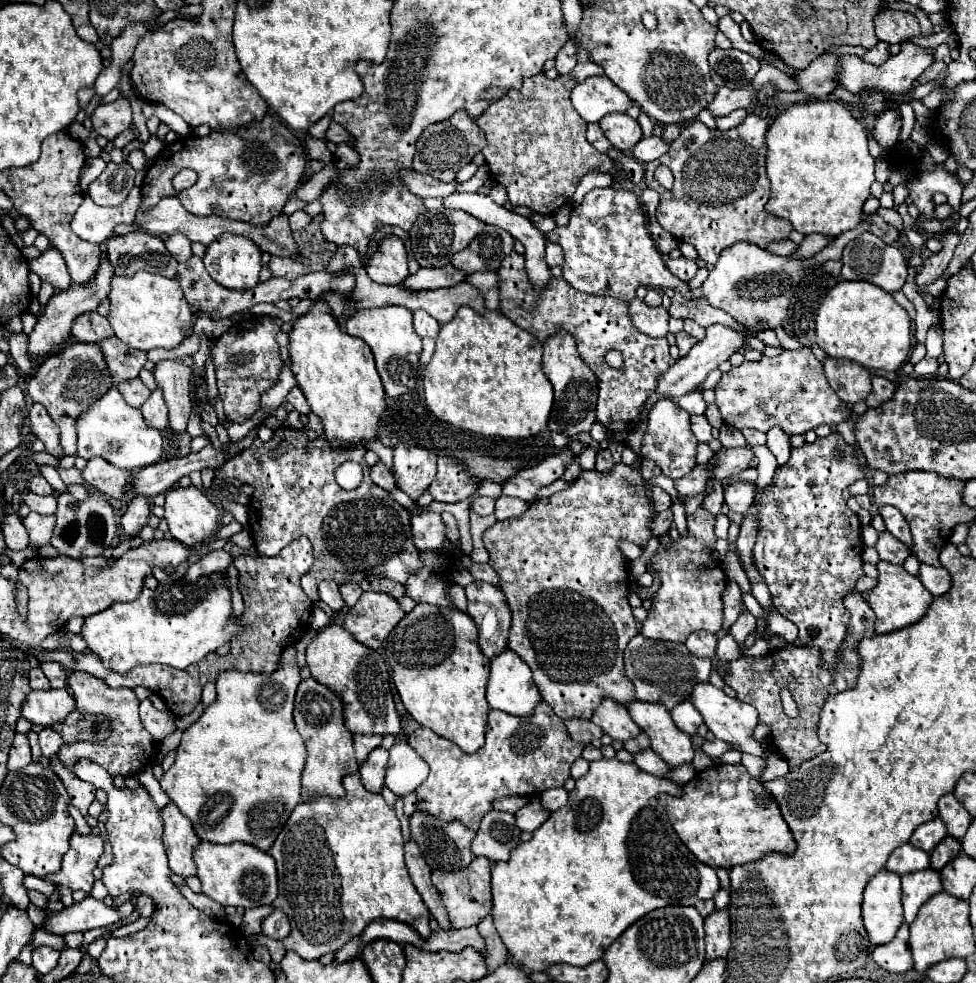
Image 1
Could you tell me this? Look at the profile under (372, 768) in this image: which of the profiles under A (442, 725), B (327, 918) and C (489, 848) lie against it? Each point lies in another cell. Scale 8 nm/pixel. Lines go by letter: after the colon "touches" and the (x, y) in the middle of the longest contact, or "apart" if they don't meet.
A: apart
B: touches (365, 787)
C: apart

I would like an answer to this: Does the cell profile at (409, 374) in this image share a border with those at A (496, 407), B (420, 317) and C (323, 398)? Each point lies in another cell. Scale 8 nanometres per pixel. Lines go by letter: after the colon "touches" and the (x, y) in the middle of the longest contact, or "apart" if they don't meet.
A: touches (420, 374)
B: touches (413, 326)
C: touches (372, 355)

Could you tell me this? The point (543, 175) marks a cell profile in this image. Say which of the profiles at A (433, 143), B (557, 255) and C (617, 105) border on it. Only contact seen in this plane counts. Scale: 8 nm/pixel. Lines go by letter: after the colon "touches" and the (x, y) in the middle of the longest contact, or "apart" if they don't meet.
A: touches (484, 134)
B: apart
C: touches (575, 108)

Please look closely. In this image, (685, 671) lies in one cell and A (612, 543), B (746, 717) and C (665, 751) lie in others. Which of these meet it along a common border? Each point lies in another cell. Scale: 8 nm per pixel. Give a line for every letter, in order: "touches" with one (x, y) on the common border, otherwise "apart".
A: touches (624, 668)
B: touches (693, 687)
C: touches (652, 701)

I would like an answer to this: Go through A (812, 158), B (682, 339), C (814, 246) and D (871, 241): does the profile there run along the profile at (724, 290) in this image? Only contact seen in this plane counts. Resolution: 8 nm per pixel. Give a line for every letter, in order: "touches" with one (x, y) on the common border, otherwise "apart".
A: touches (849, 229)
B: apart
C: touches (814, 254)
D: touches (849, 242)

